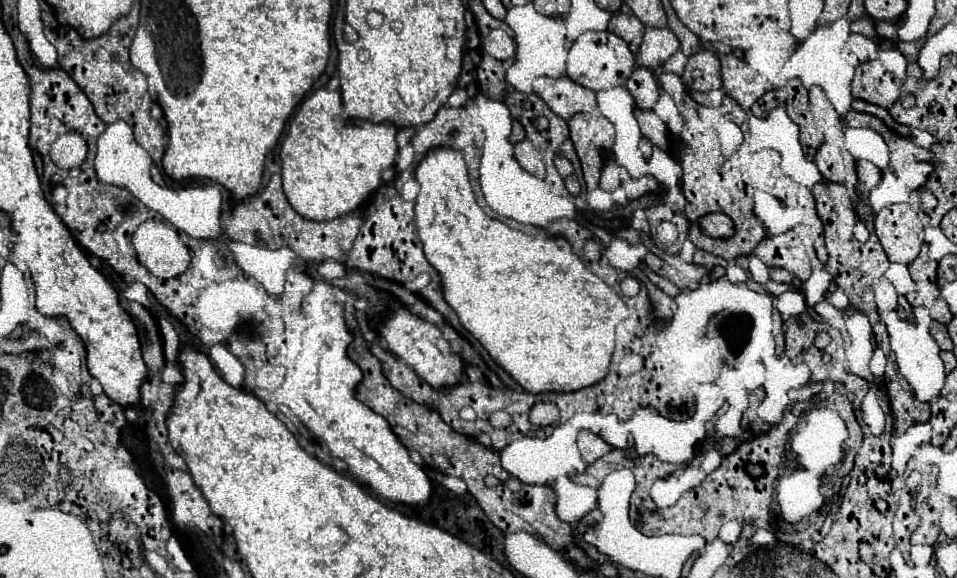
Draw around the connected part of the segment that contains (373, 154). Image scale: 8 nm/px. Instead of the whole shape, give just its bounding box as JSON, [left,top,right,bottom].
[281,89,398,221]

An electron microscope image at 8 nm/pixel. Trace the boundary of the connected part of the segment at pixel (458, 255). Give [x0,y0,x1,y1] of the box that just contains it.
[414,145,628,393]

